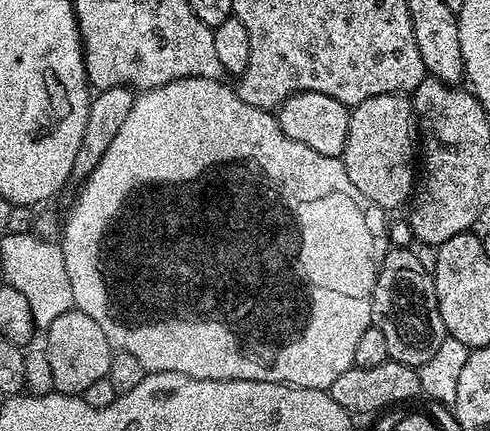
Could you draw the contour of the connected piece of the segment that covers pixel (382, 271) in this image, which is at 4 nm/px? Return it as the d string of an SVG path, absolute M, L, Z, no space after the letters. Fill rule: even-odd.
M394 246L383 257L373 290L371 313L372 326L382 331L387 341L387 353L394 363L421 368L446 339L433 284L433 272L415 252L405 247Z

